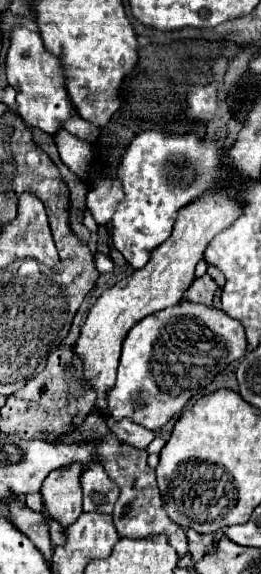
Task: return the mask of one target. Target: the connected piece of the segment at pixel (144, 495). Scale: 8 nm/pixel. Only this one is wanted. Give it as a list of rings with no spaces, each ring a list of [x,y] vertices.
[[[109,433],[100,440],[95,454],[98,456],[100,464],[105,466],[107,474],[121,488],[121,496],[119,496],[115,510],[113,510],[113,520],[115,520],[115,528],[117,528],[119,536],[147,538],[151,534],[165,534],[169,538],[171,546],[177,550],[177,556],[183,558],[189,552],[187,534],[181,526],[169,522],[169,516],[165,514],[163,500],[161,500],[159,488],[157,488],[157,482],[155,482],[155,470],[149,468],[149,464],[147,464],[147,452],[125,444],[113,433]]]

